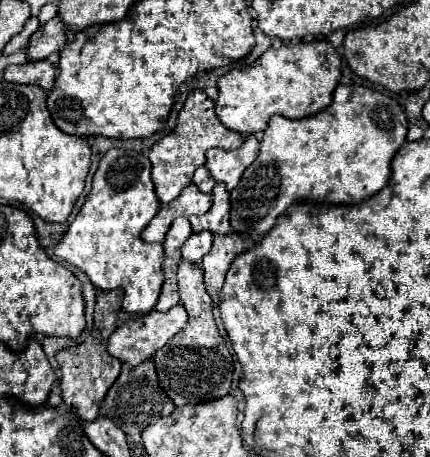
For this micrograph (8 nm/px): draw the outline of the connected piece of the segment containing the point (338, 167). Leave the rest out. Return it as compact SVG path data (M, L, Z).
M338 84L332 104L304 120L272 116L256 160L230 192L230 224L240 234L264 236L276 218L298 200L340 204L362 202L384 188L392 174L392 158L404 144L408 120L402 106L384 92L360 84Z

